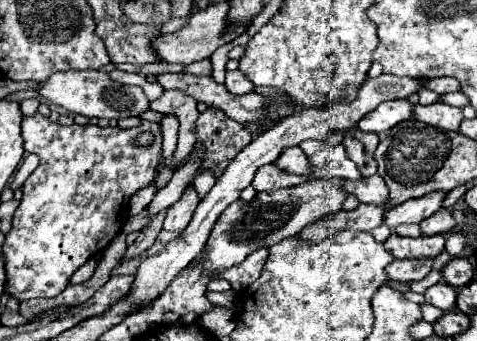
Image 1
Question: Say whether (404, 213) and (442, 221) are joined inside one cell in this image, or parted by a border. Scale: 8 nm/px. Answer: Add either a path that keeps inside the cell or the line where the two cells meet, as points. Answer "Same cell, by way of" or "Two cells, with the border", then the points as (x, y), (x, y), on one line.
Two cells, with the border (419, 225), (422, 221), (425, 221), (425, 218), (428, 218), (429, 216), (436, 214), (437, 210), (440, 210), (442, 207)

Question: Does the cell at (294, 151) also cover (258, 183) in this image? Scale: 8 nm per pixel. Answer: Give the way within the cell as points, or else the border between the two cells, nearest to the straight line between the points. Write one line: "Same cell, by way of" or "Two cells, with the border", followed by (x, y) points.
Two cells, with the border (275, 163), (275, 166), (277, 166), (279, 170), (288, 172), (289, 174), (296, 174), (297, 176), (305, 177), (306, 181)

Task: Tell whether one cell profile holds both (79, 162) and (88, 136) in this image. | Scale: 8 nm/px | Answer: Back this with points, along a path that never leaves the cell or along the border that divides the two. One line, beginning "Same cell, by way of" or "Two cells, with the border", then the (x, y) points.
Same cell, by way of (89, 149)

